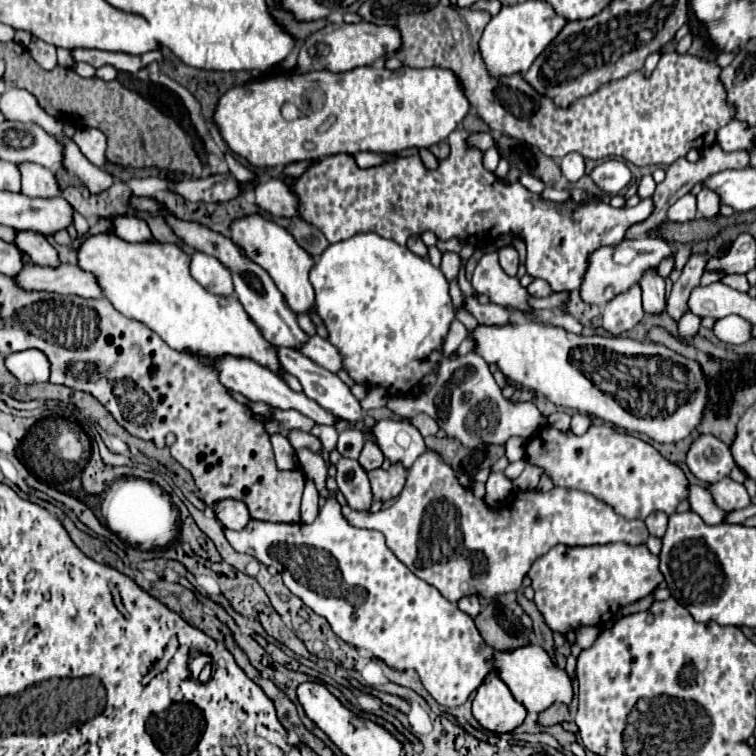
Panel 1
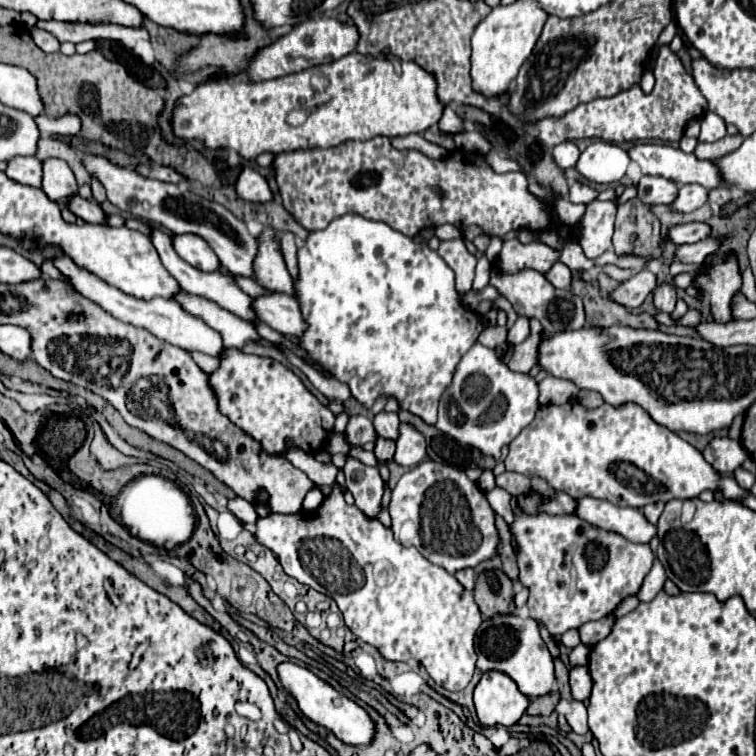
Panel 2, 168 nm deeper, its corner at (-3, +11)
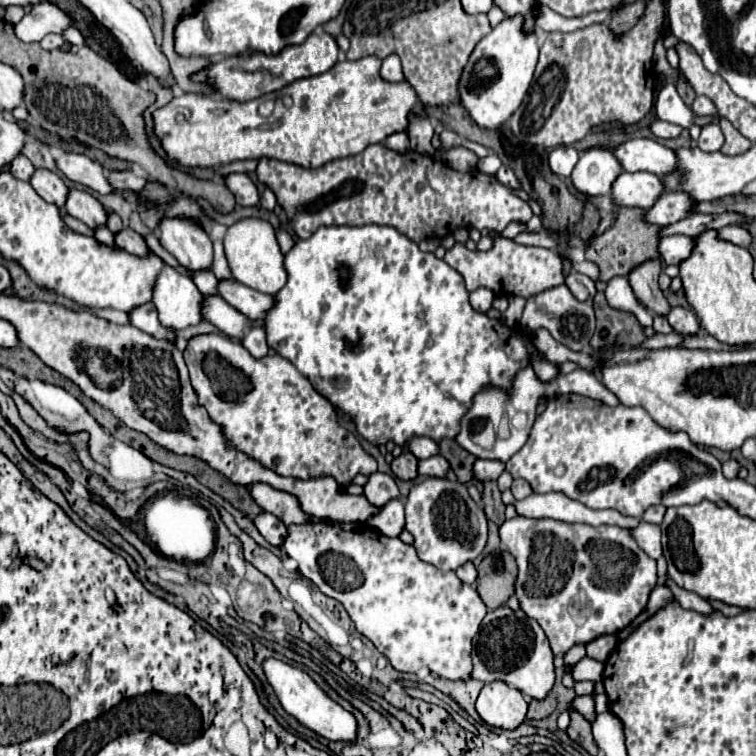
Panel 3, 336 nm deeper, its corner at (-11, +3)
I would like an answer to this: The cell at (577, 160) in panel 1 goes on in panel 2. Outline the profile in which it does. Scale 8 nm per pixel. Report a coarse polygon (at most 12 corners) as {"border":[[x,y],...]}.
{"border":[[559,143],[553,159],[561,169],[575,167],[581,151],[575,143]]}

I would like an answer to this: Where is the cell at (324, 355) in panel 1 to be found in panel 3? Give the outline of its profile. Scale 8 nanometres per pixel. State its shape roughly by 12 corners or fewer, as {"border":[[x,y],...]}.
{"border":[[235,279],[217,281],[227,303],[263,319],[271,295],[255,291]]}

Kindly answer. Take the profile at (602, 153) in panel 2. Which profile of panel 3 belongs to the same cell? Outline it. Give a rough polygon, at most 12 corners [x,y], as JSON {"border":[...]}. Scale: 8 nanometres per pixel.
{"border":[[583,153],[571,181],[583,195],[607,195],[623,171],[611,153]]}

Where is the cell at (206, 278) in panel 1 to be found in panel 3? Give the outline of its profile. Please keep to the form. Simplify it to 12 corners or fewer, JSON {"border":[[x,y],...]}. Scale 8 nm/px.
{"border":[[185,217],[159,221],[159,243],[183,267],[213,265],[203,225]]}

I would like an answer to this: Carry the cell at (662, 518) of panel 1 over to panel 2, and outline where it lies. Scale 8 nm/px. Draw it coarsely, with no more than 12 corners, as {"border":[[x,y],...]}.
{"border":[[651,503],[643,507],[649,523],[657,525],[663,503]]}

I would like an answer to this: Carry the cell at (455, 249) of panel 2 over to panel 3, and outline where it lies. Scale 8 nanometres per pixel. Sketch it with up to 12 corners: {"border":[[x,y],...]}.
{"border":[[503,235],[489,251],[455,243],[445,261],[469,291],[529,299],[563,285],[553,249]]}

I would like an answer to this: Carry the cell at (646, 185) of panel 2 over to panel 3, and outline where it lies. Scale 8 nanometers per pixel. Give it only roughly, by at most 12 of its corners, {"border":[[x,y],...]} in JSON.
{"border":[[623,171],[611,187],[621,207],[649,209],[663,195],[661,179]]}

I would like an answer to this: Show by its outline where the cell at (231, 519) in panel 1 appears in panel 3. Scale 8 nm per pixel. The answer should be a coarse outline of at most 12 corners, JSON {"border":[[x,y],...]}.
{"border":[[271,513],[253,523],[273,547],[283,547],[287,525]]}

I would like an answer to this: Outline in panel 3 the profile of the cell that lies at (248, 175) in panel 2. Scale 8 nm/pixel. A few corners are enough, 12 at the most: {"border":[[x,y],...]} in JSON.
{"border":[[229,173],[225,185],[239,205],[259,203],[257,187],[245,173]]}

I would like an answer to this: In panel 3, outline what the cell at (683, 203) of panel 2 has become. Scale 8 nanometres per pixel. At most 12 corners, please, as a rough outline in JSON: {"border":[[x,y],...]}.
{"border":[[663,193],[647,209],[643,221],[669,225],[689,217],[687,193]]}

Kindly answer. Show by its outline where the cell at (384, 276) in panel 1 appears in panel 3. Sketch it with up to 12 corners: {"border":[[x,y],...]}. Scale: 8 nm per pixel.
{"border":[[393,227],[283,255],[267,345],[373,445],[455,437],[531,333]]}

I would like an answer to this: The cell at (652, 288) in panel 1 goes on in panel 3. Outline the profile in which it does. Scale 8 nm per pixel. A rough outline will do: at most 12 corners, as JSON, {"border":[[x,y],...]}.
{"border":[[673,307],[667,315],[675,333],[697,335],[699,323],[691,309]]}

